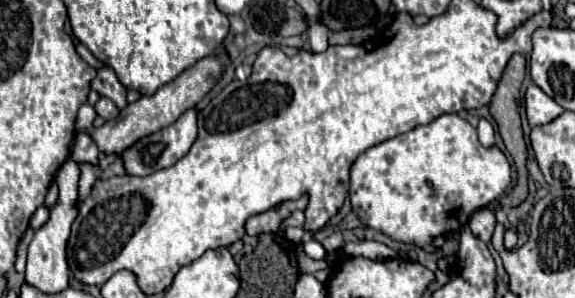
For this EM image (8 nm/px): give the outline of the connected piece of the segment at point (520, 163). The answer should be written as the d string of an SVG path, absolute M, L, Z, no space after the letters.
M516 53L512 55L512 59L508 61L508 67L504 69L504 75L498 83L498 89L490 101L490 115L494 117L494 121L498 123L498 129L500 129L500 137L506 145L506 149L510 151L512 159L514 159L514 165L516 165L516 171L518 171L518 179L516 179L516 185L514 189L508 193L508 201L510 203L520 203L526 199L528 195L528 171L526 171L526 143L524 143L524 137L522 137L522 127L520 127L520 113L518 113L518 101L516 97L520 97L520 87L522 87L522 81L524 81L524 75L526 75L526 59L524 55Z

